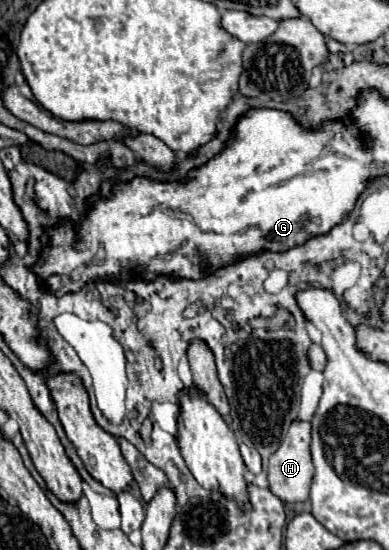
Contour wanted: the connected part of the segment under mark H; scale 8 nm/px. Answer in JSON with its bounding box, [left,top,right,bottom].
[269,422,313,502]

